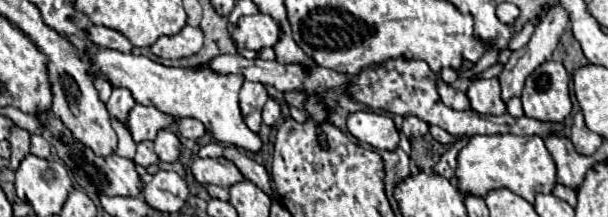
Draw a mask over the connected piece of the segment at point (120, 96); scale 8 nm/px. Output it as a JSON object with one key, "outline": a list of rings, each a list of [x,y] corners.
{"outline":[[[123,87],[121,89],[113,89],[111,99],[107,101],[107,111],[109,111],[111,117],[119,119],[125,125],[127,115],[129,115],[129,111],[133,107],[135,107],[135,101],[133,101],[133,97],[131,97],[131,93],[127,89],[123,89]]]}

